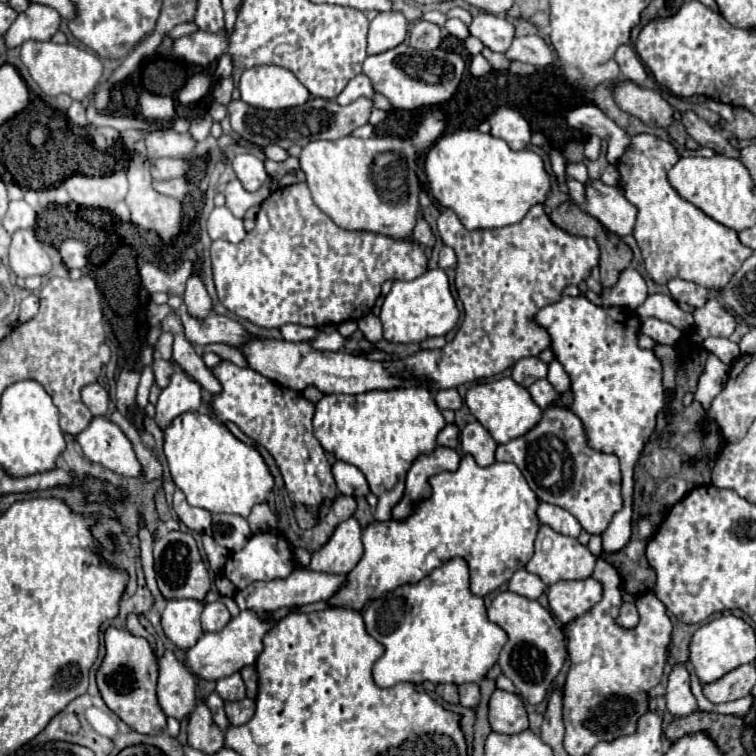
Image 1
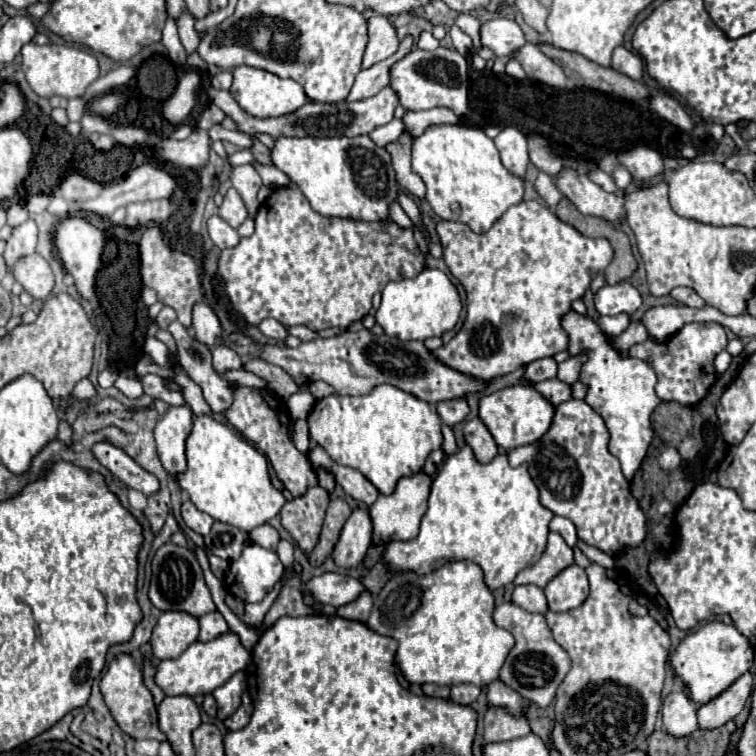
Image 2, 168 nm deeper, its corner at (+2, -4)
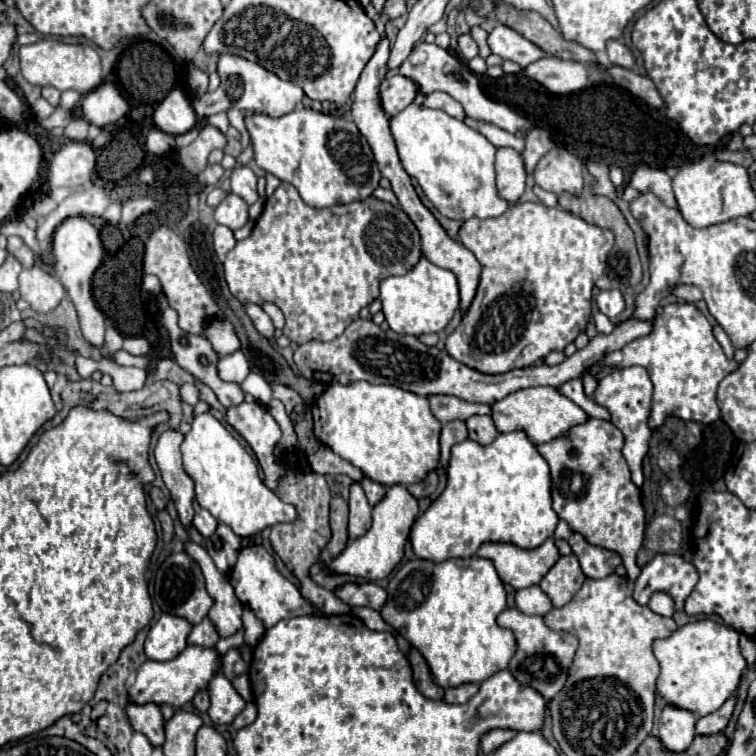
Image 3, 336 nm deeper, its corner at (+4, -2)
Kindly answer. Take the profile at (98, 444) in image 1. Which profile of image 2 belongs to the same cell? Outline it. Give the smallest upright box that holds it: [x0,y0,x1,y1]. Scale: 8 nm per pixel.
[93,442,159,496]

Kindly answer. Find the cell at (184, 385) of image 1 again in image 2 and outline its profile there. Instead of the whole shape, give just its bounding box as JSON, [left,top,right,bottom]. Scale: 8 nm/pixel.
[155,404,193,480]

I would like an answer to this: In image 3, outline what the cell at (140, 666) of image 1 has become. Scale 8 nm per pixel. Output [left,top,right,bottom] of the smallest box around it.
[125,702,165,746]

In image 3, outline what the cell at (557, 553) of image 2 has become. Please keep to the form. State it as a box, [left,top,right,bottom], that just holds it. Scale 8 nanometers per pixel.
[477,538,559,590]

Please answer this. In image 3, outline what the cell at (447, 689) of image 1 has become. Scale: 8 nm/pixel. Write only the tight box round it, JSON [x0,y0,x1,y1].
[411,650,443,700]

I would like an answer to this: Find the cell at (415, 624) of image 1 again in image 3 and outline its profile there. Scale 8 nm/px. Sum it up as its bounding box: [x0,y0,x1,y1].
[379,556,517,688]

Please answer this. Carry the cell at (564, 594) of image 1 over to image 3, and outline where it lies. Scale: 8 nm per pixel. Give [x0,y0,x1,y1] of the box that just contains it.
[539,554,585,608]

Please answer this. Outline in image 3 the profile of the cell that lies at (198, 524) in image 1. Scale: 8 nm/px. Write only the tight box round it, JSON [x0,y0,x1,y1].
[193,502,217,538]

